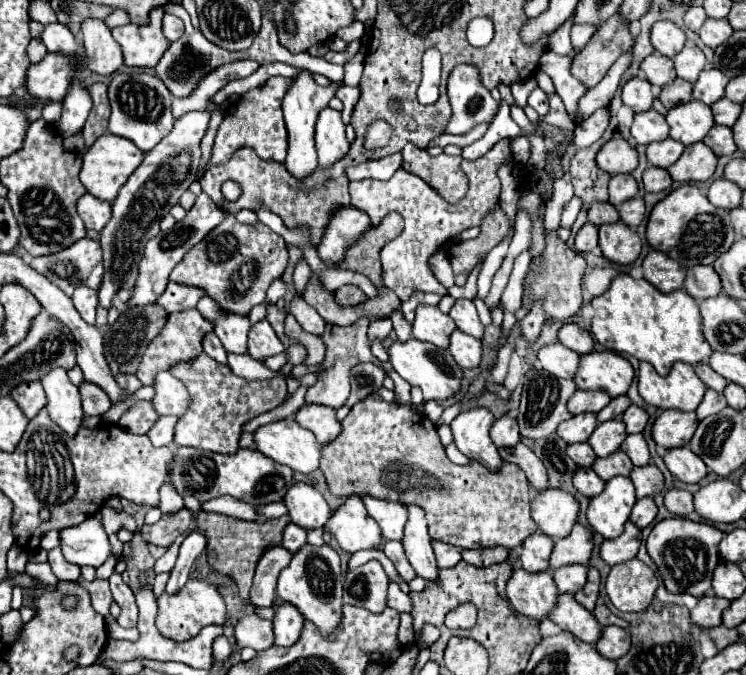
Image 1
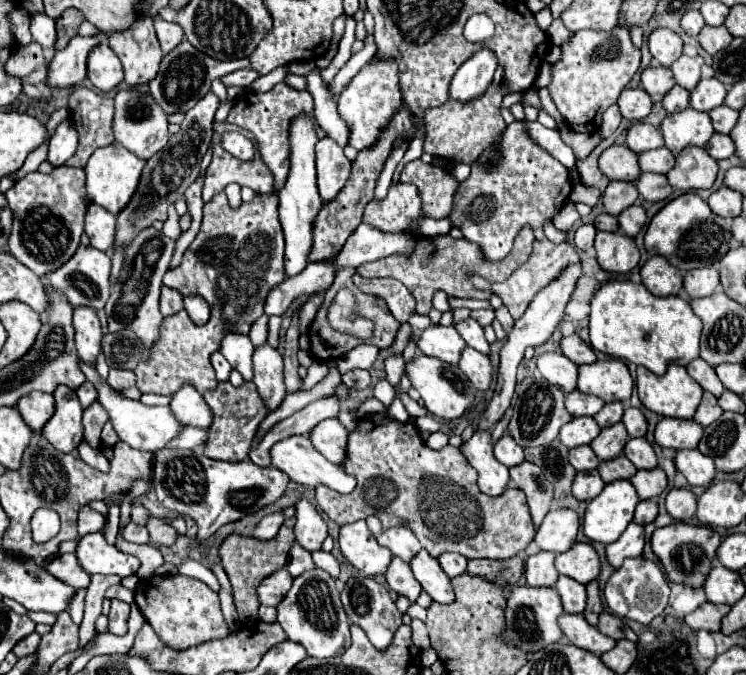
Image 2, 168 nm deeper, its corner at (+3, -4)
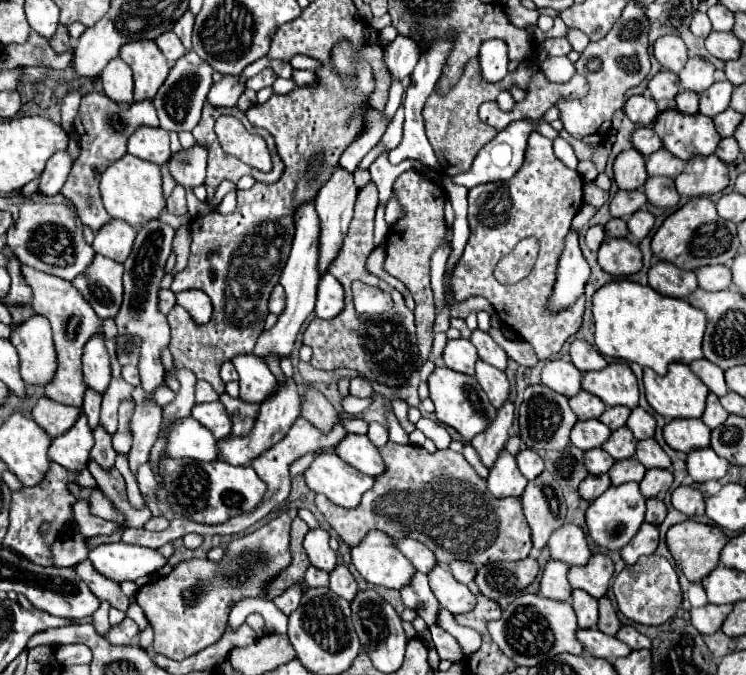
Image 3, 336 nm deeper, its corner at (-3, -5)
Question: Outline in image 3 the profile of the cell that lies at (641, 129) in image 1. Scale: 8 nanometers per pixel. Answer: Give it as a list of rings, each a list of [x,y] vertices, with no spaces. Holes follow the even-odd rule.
[[[636,128],[632,134],[632,146],[642,152],[644,156],[650,156],[654,152],[658,152],[662,148],[662,140],[658,138],[658,134],[652,128]]]

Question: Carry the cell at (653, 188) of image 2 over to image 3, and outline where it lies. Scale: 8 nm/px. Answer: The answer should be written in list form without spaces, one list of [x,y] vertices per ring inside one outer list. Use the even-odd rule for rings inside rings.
[[[650,176],[644,186],[644,194],[646,194],[648,202],[654,204],[656,208],[672,208],[680,200],[678,192],[674,188],[674,180],[662,178],[662,176]]]

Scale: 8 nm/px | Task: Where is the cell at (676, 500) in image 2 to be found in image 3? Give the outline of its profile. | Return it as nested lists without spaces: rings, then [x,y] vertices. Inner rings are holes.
[[[678,486],[672,492],[672,506],[686,516],[702,516],[704,514],[704,496],[700,490],[692,486]]]

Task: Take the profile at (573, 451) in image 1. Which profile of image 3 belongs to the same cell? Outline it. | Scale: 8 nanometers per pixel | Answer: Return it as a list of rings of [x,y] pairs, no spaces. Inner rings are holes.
[[[594,448],[594,450],[584,452],[584,464],[590,474],[606,474],[610,466],[614,464],[614,458],[602,448]]]

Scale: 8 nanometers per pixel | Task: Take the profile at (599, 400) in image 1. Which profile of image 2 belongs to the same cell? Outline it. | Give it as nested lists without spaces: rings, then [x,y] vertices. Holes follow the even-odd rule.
[[[572,391],[566,395],[566,411],[572,417],[584,417],[584,415],[596,415],[604,407],[604,401],[596,395],[586,395],[582,391]]]

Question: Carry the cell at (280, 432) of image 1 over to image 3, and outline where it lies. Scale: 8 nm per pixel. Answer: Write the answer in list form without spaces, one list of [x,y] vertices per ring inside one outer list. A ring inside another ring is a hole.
[[[320,454],[304,472],[304,478],[310,490],[324,494],[342,508],[356,508],[362,494],[374,486],[372,476],[356,472],[356,468],[344,464],[336,454]]]

